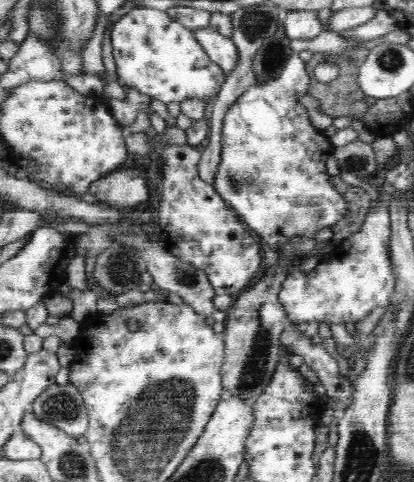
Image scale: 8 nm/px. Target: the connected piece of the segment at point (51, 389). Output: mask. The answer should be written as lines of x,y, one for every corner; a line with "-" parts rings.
54,382
30,405
36,417
77,438
89,427
89,416
80,391
72,383

